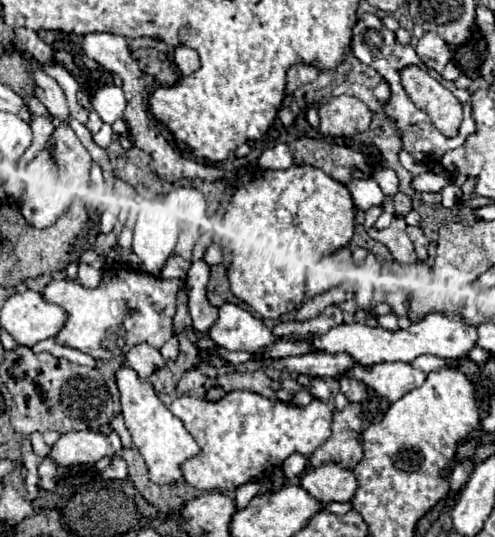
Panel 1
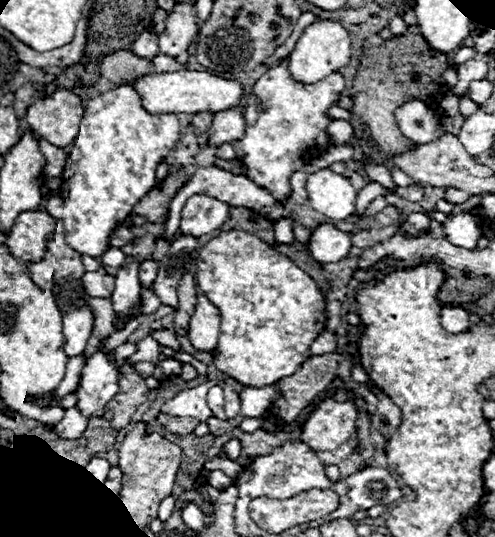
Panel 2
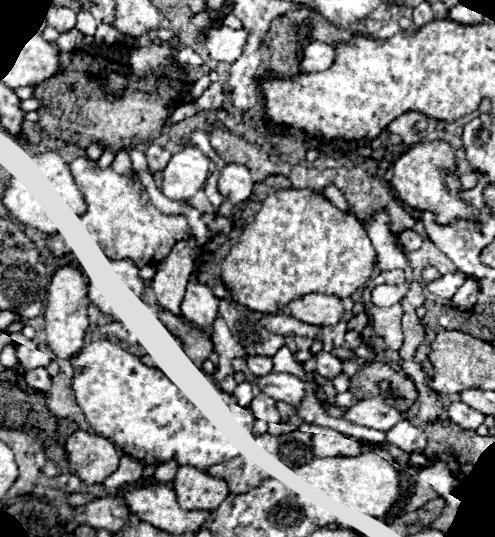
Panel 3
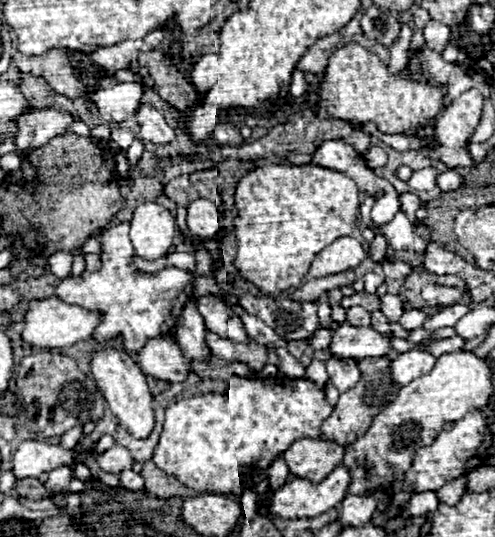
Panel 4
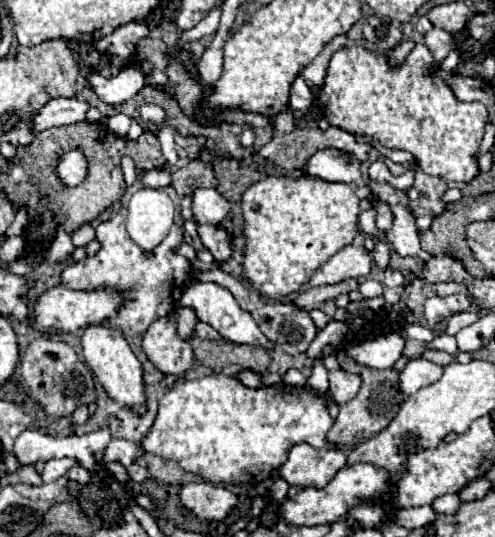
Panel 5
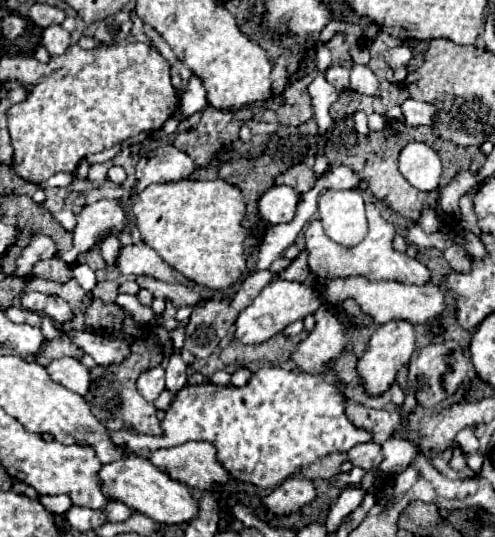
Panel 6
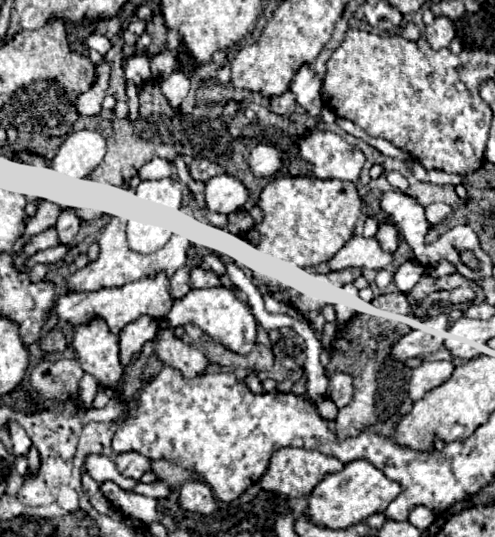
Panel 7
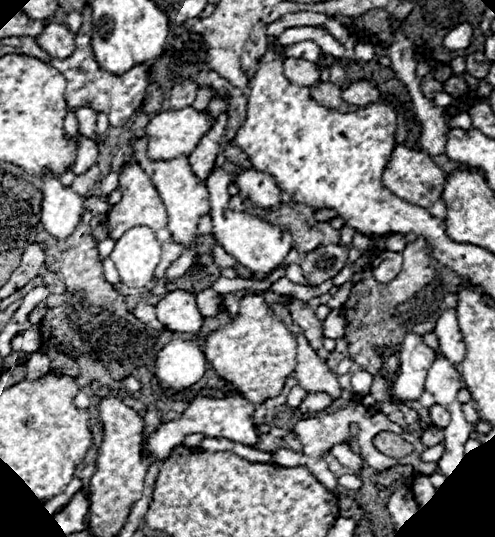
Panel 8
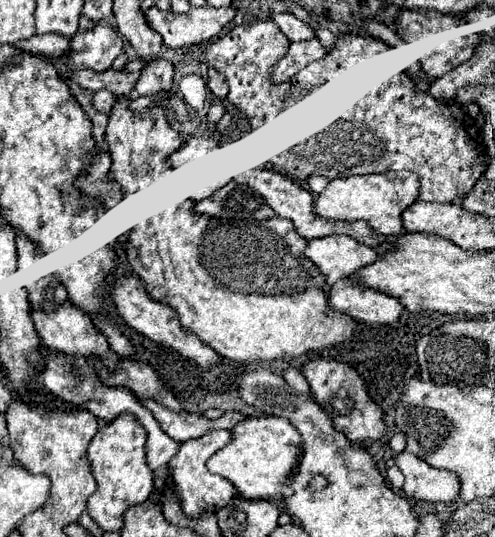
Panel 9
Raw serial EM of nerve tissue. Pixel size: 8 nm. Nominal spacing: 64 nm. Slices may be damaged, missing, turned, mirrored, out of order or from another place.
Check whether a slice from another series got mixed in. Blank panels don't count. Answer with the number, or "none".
9

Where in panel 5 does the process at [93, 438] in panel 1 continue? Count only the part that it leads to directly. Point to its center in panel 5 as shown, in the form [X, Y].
[122, 451]

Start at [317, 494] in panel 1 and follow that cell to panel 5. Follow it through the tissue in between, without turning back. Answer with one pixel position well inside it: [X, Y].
[311, 467]

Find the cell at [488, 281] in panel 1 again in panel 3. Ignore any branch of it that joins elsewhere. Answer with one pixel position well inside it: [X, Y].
[490, 403]

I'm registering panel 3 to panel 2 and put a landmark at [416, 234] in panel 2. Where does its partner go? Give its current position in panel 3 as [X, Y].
[223, 94]

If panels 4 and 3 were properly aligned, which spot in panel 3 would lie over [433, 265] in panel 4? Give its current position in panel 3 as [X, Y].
[400, 364]

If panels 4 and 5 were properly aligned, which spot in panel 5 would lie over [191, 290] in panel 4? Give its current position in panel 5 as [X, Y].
[190, 279]

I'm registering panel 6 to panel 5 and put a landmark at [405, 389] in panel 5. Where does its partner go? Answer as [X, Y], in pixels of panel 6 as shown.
[89, 389]

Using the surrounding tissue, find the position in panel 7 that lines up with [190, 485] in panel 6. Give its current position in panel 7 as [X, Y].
[302, 492]

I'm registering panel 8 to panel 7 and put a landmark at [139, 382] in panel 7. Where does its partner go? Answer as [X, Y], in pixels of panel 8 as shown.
[241, 132]

